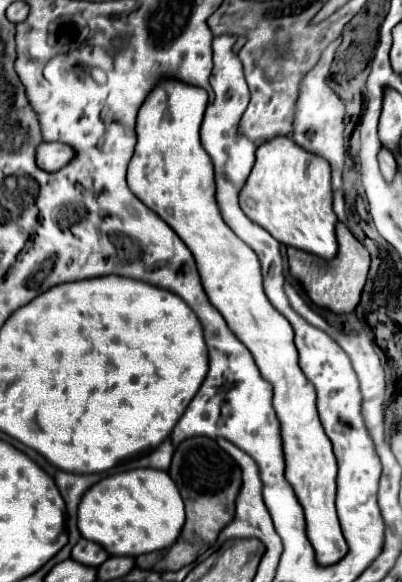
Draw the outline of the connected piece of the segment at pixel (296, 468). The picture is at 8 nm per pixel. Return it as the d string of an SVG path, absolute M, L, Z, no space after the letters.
M173 77L161 79L147 95L143 105L137 113L137 147L135 155L127 169L127 183L129 189L161 219L165 219L173 231L191 247L191 253L197 261L197 269L201 275L201 283L209 301L217 307L217 311L227 321L229 329L249 347L255 357L255 363L261 375L273 385L273 407L281 421L281 435L283 435L283 451L285 451L285 477L293 485L307 521L307 537L315 549L315 557L321 565L337 563L347 553L347 543L343 539L337 509L335 509L335 477L337 477L337 461L333 455L333 445L325 435L325 429L319 421L317 413L317 391L305 373L299 367L297 349L293 343L293 327L289 321L279 315L279 311L269 303L267 295L263 293L261 285L261 267L255 251L245 245L221 219L217 203L215 203L215 181L213 181L213 163L207 151L201 147L199 141L199 127L203 121L203 113L207 107L207 91Z

